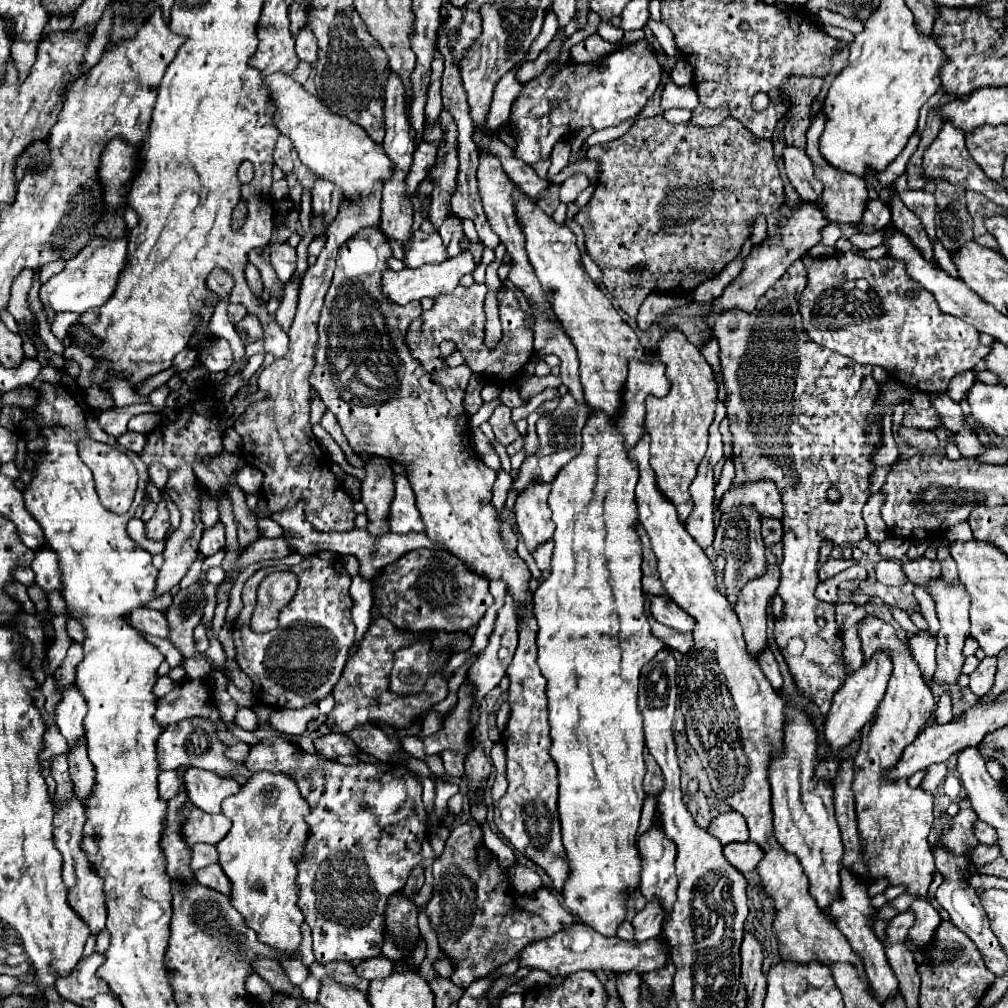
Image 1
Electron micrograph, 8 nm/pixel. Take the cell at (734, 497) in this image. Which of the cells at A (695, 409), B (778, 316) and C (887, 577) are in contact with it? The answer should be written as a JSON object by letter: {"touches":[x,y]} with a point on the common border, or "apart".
{"A":"apart","B":{"touches":[775,485]},"C":"apart"}

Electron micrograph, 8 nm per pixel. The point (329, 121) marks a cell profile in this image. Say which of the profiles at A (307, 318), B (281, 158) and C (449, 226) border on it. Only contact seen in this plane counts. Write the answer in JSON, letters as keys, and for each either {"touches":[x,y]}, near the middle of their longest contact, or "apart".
{"A":{"touches":[361,193]},"B":{"touches":[288,138]},"C":"apart"}

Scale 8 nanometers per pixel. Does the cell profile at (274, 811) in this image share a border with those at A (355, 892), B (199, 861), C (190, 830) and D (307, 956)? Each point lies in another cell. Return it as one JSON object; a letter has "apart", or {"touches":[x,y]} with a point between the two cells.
{"A":{"touches":[307,832]},"B":{"touches":[217,853]},"C":{"touches":[230,827]},"D":{"touches":[301,937]}}

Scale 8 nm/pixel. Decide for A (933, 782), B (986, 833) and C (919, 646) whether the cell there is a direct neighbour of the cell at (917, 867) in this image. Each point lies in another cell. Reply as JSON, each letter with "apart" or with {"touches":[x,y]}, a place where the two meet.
{"A":{"touches":[926,790]},"B":"apart","C":{"touches":[917,665]}}

